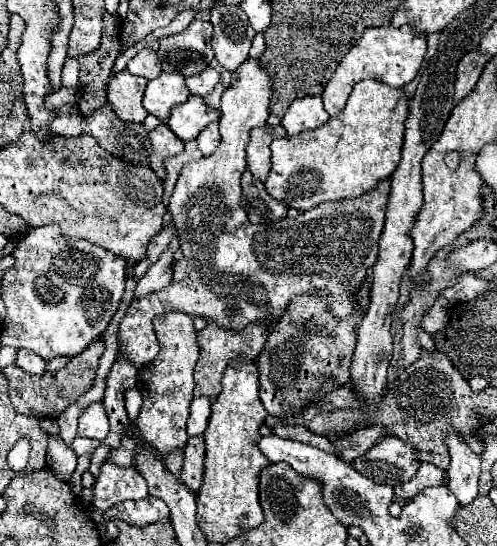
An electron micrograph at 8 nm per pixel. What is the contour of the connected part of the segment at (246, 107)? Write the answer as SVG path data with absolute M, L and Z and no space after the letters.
M248 60L246 64L242 64L242 68L236 70L230 88L222 94L220 146L216 148L214 154L198 162L184 164L180 172L168 210L172 212L172 222L180 234L180 244L182 244L180 248L184 252L184 260L174 264L172 286L152 292L140 300L132 300L118 330L118 354L126 356L126 360L130 360L130 364L134 364L136 368L150 364L160 352L160 346L156 346L158 342L152 322L154 318L170 310L182 310L188 312L190 316L212 318L216 324L234 330L240 330L250 322L266 322L272 326L286 310L290 298L294 298L296 294L310 292L314 288L322 288L322 292L330 296L328 304L334 316L342 318L354 312L352 294L362 284L362 280L372 272L372 266L378 258L378 238L384 228L390 180L388 178L380 180L374 190L364 192L358 198L322 202L308 212L300 212L300 216L294 220L284 218L278 224L274 224L272 230L262 224L260 226L250 224L244 208L240 206L240 198L242 198L240 180L248 168L248 160L246 160L246 146L250 142L248 134L254 126L266 124L266 118L270 114L268 100L270 100L270 76L258 66L256 60Z

